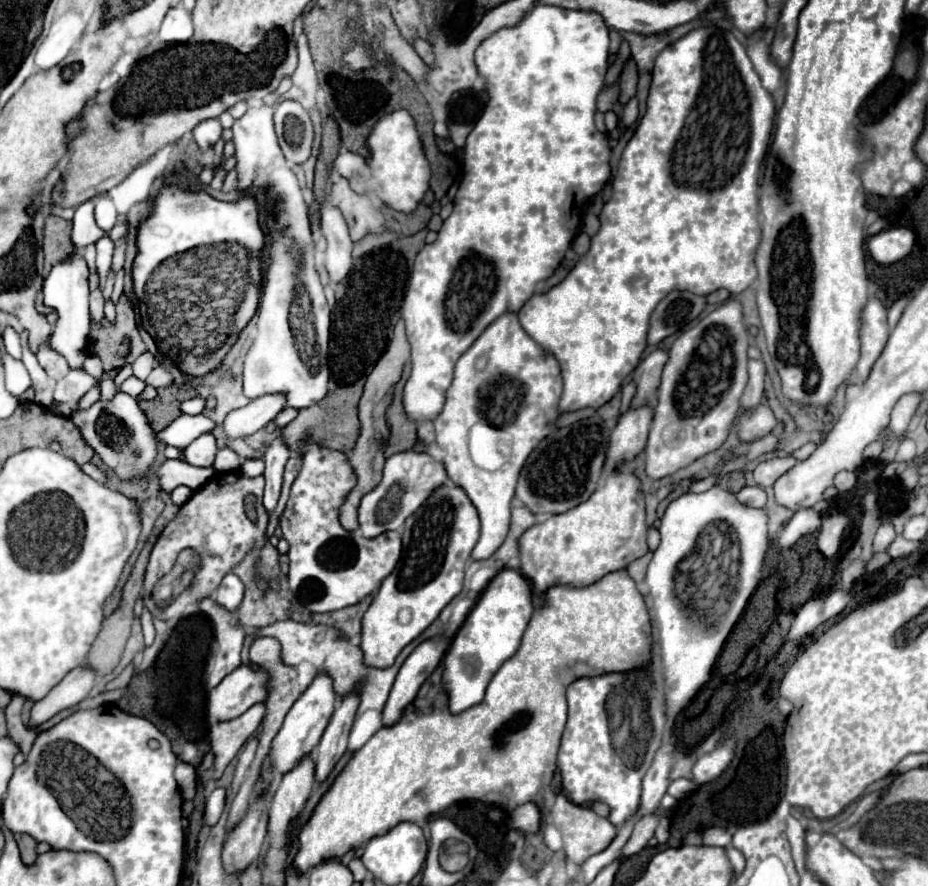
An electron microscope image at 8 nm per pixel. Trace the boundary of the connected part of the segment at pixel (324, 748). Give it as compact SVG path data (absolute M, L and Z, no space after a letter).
M349 691L341 699L341 705L335 707L335 713L333 713L333 717L319 741L317 753L315 753L315 779L317 781L327 779L327 775L331 773L331 769L335 767L339 757L345 753L349 731L355 721L355 715L357 715L357 707L359 707L357 691Z

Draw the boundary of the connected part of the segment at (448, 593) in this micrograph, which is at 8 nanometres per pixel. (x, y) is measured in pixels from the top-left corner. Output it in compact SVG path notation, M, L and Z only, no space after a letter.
M451 481L441 485L431 493L431 497L425 501L419 511L415 511L403 525L403 553L395 567L395 571L381 583L373 603L369 605L365 617L363 617L363 629L361 629L361 649L365 653L365 663L371 667L389 667L393 665L399 651L411 643L415 637L419 637L441 613L441 609L461 593L463 589L463 575L465 575L465 563L471 557L471 551L479 539L479 517L465 495L465 491Z

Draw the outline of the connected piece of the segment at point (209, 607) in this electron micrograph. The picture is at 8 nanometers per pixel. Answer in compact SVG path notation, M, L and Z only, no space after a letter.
M211 597L203 599L203 607L199 609L213 619L217 631L217 651L213 653L213 659L209 659L209 674L208 671L205 673L206 688L209 691L219 685L225 675L241 665L245 627L239 627L239 623L235 623L237 611L227 611L225 607L219 607L219 603L215 603Z

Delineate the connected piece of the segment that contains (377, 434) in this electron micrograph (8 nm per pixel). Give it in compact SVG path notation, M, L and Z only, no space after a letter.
M399 321L395 325L395 331L393 331L393 339L389 343L389 349L385 351L385 355L377 361L375 369L369 373L367 377L367 383L365 383L365 391L363 391L363 397L359 401L359 423L361 423L361 429L359 429L359 439L355 443L355 449L353 453L349 455L349 463L351 463L351 469L355 471L357 475L357 485L349 491L345 503L339 507L339 521L341 521L341 527L347 529L347 531L355 531L357 529L357 507L359 507L359 501L365 493L369 493L381 479L381 469L383 469L383 463L385 463L385 457L383 457L383 445L387 441L387 435L389 435L389 429L387 429L387 423L385 423L385 409L387 405L391 403L391 393L393 393L393 385L401 379L401 371L403 371L403 365L405 361L409 359L409 341L405 337L405 323Z

